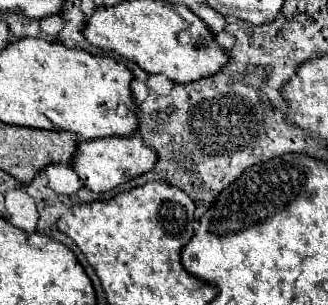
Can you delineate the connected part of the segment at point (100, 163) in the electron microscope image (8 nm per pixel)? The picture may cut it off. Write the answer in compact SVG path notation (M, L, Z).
M137 133L131 137L103 137L103 139L83 141L73 155L71 167L87 183L87 189L103 193L115 189L121 183L131 181L133 177L151 171L155 163L157 163L157 151L149 149L149 145L145 145L145 141Z

